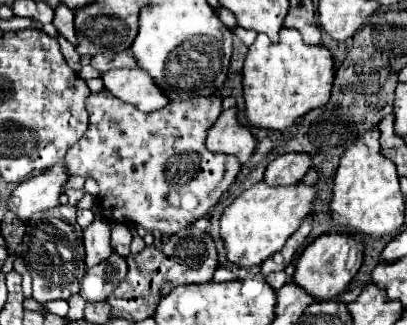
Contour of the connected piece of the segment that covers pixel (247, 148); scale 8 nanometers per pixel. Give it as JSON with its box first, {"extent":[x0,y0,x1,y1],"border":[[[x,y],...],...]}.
{"extent":[205,109,255,165],"border":[[[227,109],[217,117],[215,125],[211,125],[211,129],[207,129],[205,145],[207,145],[207,149],[211,149],[211,153],[235,155],[239,159],[239,163],[243,165],[255,149],[255,139],[251,135],[251,131],[239,123],[237,111]]]}

